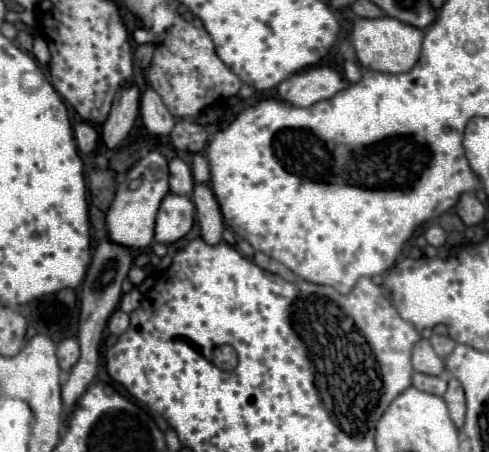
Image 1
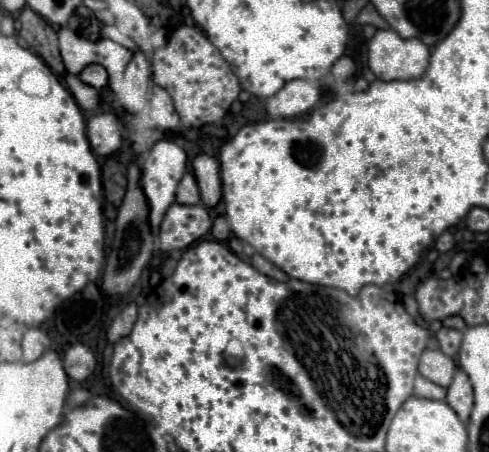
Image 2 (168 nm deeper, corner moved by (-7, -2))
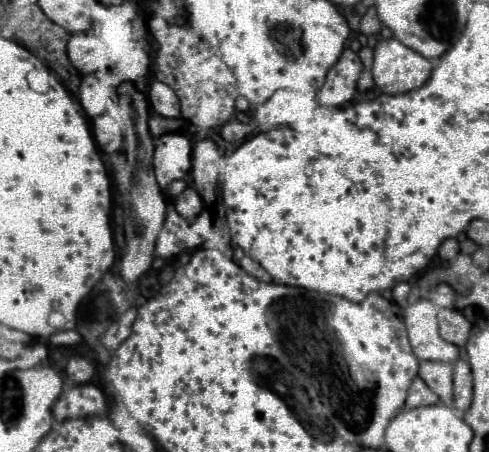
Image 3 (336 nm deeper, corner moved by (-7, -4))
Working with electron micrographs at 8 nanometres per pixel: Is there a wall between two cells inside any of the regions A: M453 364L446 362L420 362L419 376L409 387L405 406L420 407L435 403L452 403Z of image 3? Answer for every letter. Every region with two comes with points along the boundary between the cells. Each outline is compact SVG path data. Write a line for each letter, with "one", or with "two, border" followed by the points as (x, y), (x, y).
A: two, border (419, 375), (431, 388), (441, 401)

